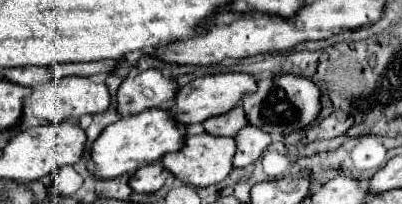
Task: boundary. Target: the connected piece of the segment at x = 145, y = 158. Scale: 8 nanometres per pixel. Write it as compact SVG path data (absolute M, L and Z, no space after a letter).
M170 105L160 109L144 109L138 115L122 117L108 125L92 145L92 159L96 163L94 175L98 179L114 179L118 175L132 175L136 169L162 159L166 153L176 153L184 147L188 137L188 125L180 123Z

